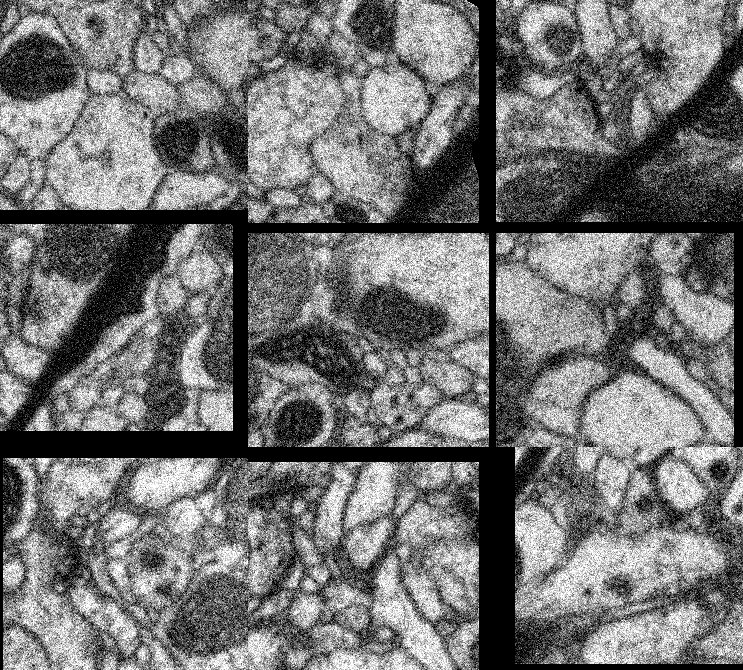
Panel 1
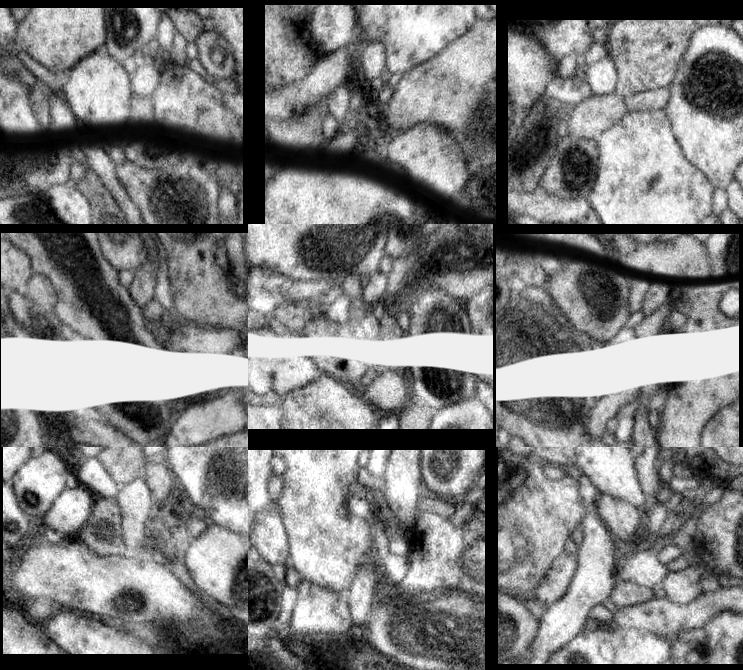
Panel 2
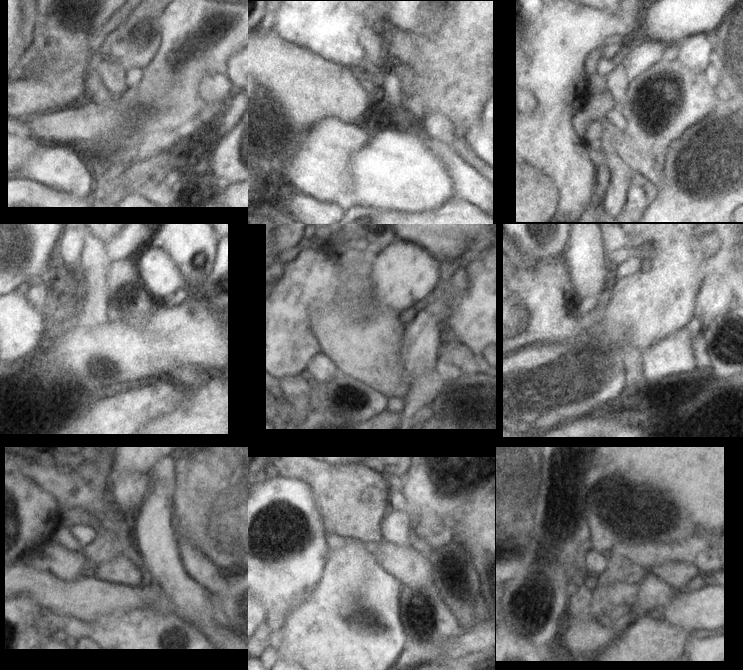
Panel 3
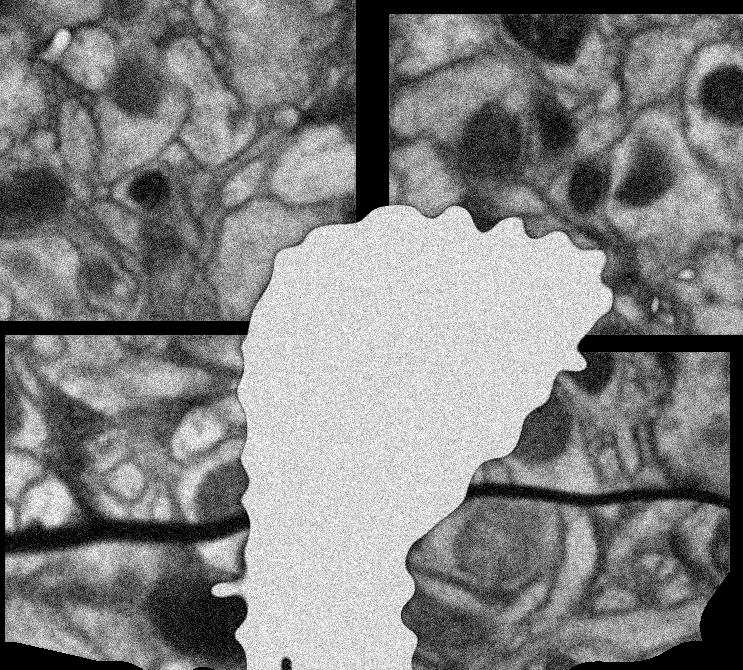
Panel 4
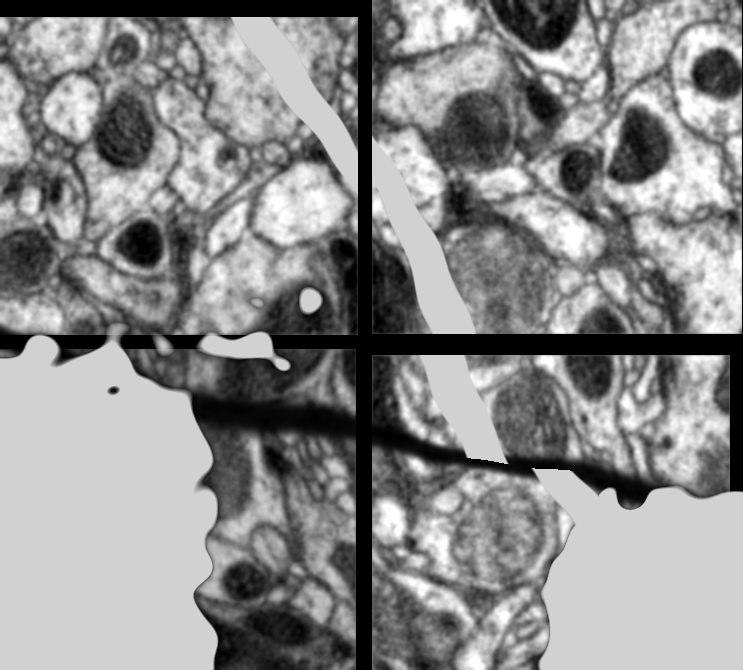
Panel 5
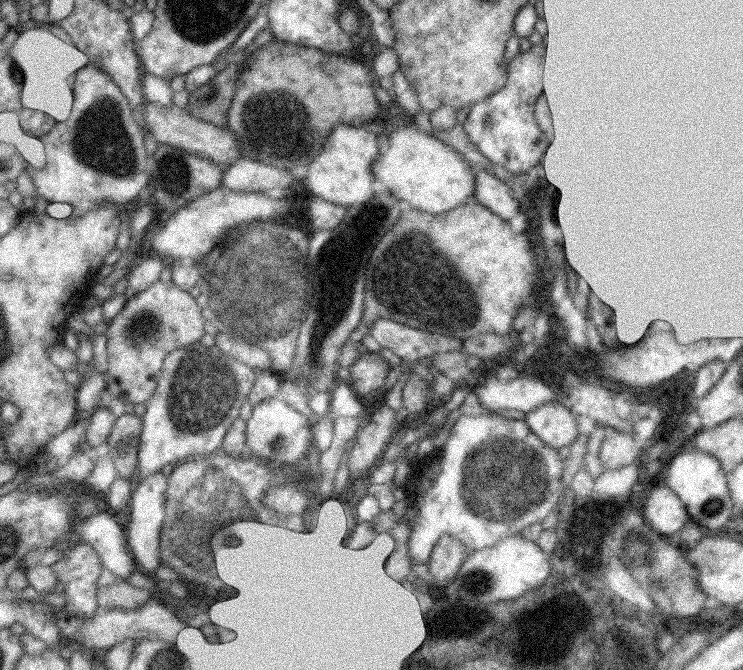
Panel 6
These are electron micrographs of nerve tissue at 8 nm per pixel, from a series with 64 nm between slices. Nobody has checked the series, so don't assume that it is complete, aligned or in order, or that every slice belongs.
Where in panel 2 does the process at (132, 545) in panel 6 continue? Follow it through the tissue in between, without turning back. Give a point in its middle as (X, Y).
(591, 583)

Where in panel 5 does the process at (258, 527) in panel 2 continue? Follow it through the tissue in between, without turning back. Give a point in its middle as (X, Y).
(268, 547)

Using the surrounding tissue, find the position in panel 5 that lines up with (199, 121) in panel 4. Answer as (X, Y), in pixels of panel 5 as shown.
(188, 164)

